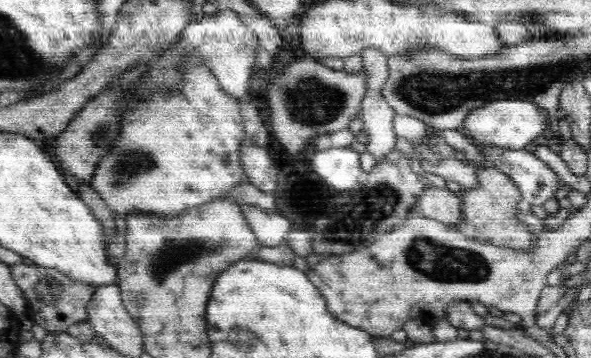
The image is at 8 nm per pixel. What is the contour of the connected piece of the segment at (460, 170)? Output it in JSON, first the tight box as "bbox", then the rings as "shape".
{"bbox":[421,147,478,190],"shape":[[[435,147],[431,150],[436,154],[439,163],[435,166],[426,160],[421,160],[421,167],[425,173],[440,176],[444,181],[456,182],[462,186],[463,190],[474,188],[477,185],[478,179],[474,173],[476,166],[452,157],[442,159]]]}

